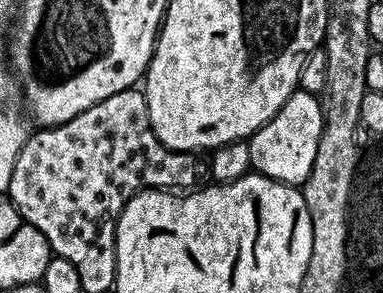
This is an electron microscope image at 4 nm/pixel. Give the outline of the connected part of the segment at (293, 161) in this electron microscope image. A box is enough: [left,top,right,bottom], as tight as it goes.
[249,89,323,186]

